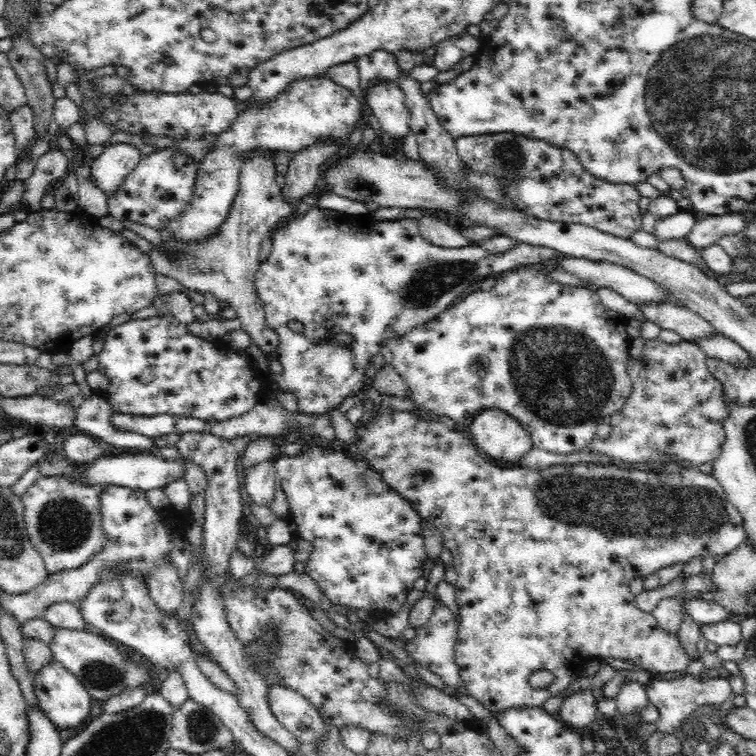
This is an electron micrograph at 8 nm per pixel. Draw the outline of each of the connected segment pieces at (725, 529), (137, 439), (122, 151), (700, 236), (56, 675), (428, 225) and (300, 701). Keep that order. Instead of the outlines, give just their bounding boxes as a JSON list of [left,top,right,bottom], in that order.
[[355,404,746,713],[75,394,157,452],[92,143,142,195],[686,212,748,252],[33,657,91,728],[418,217,470,249],[265,685,327,747]]

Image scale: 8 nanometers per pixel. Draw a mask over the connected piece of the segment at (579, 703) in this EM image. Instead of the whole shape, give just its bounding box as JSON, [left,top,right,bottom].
[556,689,596,731]

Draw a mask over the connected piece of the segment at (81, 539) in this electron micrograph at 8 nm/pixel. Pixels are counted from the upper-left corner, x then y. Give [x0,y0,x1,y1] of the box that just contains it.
[20,476,105,575]

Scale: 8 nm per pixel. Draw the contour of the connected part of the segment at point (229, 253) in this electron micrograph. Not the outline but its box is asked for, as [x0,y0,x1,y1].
[147,148,294,354]

